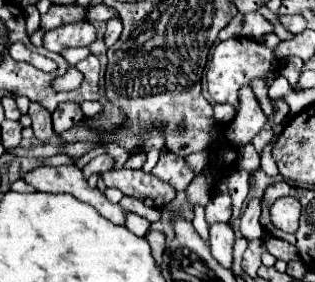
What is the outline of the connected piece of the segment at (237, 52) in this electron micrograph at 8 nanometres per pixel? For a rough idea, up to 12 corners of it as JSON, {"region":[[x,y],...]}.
{"region":[[221,41],[207,69],[209,95],[239,109],[239,89],[277,71],[275,49]]}

